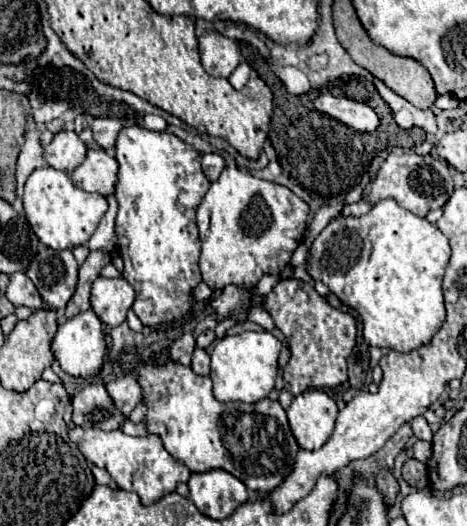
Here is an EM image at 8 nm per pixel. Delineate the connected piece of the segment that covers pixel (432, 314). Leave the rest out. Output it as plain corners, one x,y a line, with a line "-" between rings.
393,198
377,202
371,212
361,218
333,218
311,244
309,274
313,280
323,280
343,304
353,308
363,322
363,338
369,346
411,352
431,342
445,324
445,302
441,280
449,264
449,240
437,226
421,216
401,208

